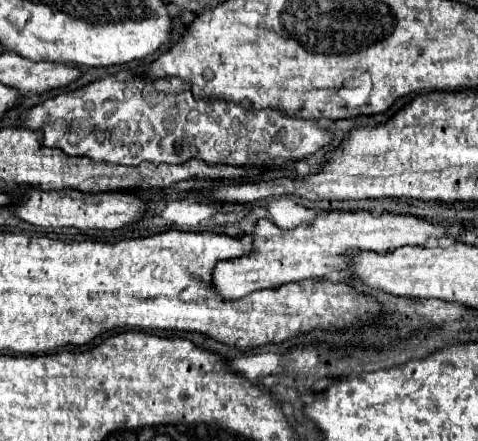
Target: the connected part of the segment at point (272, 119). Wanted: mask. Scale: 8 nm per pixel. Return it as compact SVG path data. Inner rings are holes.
M105 77L105 79L99 79L99 81L93 81L81 89L75 89L75 91L69 91L69 93L61 93L57 97L51 97L27 111L21 113L19 117L19 127L25 127L25 129L35 129L35 131L41 131L41 143L45 147L57 147L61 149L63 153L67 155L79 155L79 157L89 157L93 161L105 161L105 163L123 163L123 165L139 165L143 161L149 161L149 163L185 163L187 159L201 159L209 165L267 165L275 159L283 159L283 161L289 161L289 159L303 159L311 153L315 153L319 147L327 145L331 139L329 135L323 131L323 127L315 121L303 121L303 119L287 119L283 117L281 113L275 113L275 111L251 111L247 103L243 105L235 105L235 103L223 103L223 101L197 101L191 93L191 89L187 89L187 83L185 81L179 81L175 77L171 79L155 79L155 77L129 77L129 79L119 79L119 77Z

